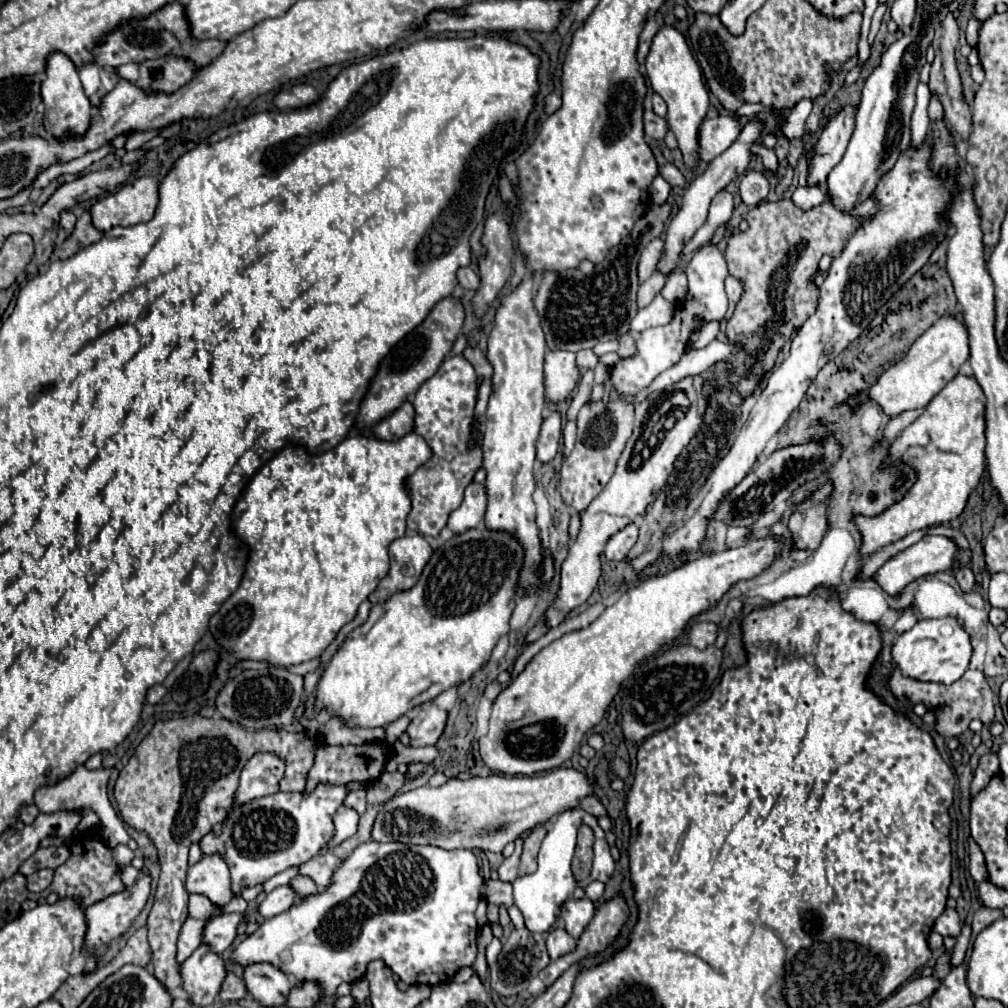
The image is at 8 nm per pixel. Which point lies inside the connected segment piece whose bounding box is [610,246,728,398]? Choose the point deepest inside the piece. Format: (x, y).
(657, 349)

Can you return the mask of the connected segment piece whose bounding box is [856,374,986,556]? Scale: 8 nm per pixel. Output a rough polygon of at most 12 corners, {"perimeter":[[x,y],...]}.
{"perimeter":[[958,374],[890,446],[918,480],[856,516],[860,554],[958,518],[986,468],[986,396]]}

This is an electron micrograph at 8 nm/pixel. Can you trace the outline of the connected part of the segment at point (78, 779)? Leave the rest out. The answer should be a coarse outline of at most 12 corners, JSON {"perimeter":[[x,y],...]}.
{"perimeter":[[78,766],[56,784],[40,786],[40,812],[94,810],[104,842],[130,836],[108,800],[110,772]]}

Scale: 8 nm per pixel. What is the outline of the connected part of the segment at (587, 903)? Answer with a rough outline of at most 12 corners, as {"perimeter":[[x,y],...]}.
{"perimeter":[[570,898],[562,904],[560,918],[574,938],[594,916],[590,898]]}

